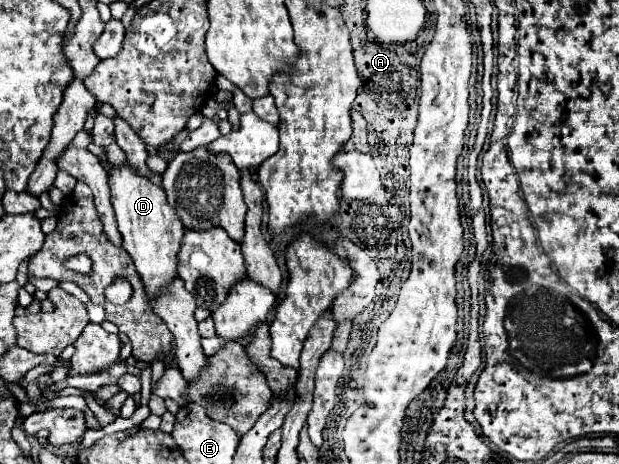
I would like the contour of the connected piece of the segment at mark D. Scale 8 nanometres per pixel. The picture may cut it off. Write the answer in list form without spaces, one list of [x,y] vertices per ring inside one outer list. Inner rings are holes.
[[[128,163],[108,169],[108,185],[110,185],[110,203],[116,211],[118,229],[124,237],[124,249],[134,259],[134,265],[142,277],[148,301],[152,301],[164,285],[168,285],[176,277],[178,267],[178,249],[184,237],[184,225],[172,205],[166,201],[166,191],[162,185],[152,183],[148,177],[138,175],[134,167]]]

